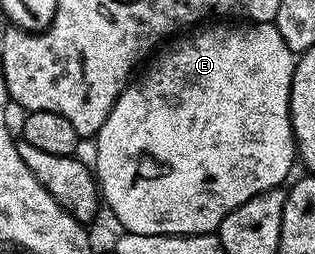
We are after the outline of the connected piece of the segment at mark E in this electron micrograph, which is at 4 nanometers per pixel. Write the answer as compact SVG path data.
M217 22L212 26L198 27L185 35L177 38L182 38L182 40L174 39L168 45L170 48L141 77L138 75L123 89L111 114L107 114L107 122L103 122L103 126L97 131L95 137L95 143L97 143L95 175L101 199L104 207L113 211L114 218L122 224L125 232L155 234L156 236L204 236L216 233L223 218L227 218L231 210L243 206L247 198L255 198L255 194L263 190L282 187L290 179L289 171L292 170L293 164L295 165L293 127L289 117L289 95L295 56L286 49L276 23Z

